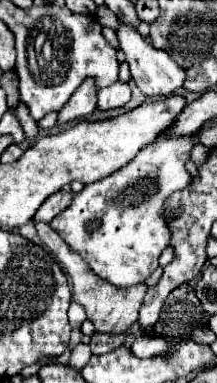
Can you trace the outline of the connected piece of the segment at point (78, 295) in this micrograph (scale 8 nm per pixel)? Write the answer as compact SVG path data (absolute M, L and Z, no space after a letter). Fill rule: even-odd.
M38 222L36 232L38 232L46 250L70 274L70 278L72 278L72 300L78 302L86 310L88 320L96 326L96 332L100 332L100 334L120 334L120 332L128 330L138 320L138 310L140 310L142 298L144 298L146 288L148 288L146 284L136 284L136 286L130 286L130 288L116 288L110 282L98 278L88 268L88 264L82 260L82 256L76 254L58 234L54 234L54 230L50 230L48 224Z

